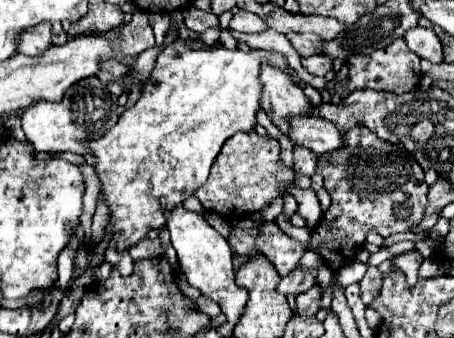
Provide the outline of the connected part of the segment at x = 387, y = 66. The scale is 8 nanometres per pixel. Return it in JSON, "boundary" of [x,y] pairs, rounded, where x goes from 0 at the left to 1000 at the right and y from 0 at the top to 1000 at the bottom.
{"boundary":[[[872,115],[846,145],[833,145],[815,163],[775,163],[767,175],[767,263],[833,263],[833,269],[859,269],[868,281],[885,281],[899,269],[912,269],[930,234],[925,216],[925,169],[912,163],[894,139],[894,115]]]}

